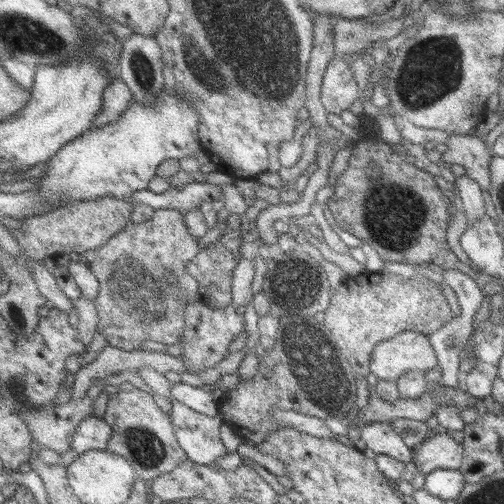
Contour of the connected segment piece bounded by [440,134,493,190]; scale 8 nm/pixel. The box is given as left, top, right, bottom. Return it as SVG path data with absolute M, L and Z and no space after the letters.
M450 135L445 142L447 150L441 154L441 161L450 164L459 164L465 168L465 174L472 177L484 190L490 186L490 159L493 157L486 147L485 141L474 135Z

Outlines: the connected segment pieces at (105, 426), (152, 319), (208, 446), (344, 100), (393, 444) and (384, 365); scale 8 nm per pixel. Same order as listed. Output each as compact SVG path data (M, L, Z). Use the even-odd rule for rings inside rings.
M92 416L78 423L71 436L71 449L78 454L89 450L106 451L108 440L112 436L111 426L103 419Z
M162 208L148 217L150 220L146 222L131 222L99 248L81 253L79 259L79 263L84 264L99 281L99 295L94 301L99 318L97 330L109 346L122 351L136 350L146 341L166 347L179 344L185 325L185 306L194 302L199 289L196 280L186 273L186 264L199 254L201 248L190 236L183 213ZM168 276L174 276L174 285L168 283Z
M170 399L170 418L173 431L188 459L203 465L211 465L217 458L228 453L220 440L220 426L223 413L216 416L200 414L184 406L176 399Z
M337 58L332 59L323 74L321 103L327 112L340 114L348 110L356 98L361 97L359 86L348 64Z
M372 423L359 428L360 439L376 454L385 454L408 464L413 460L414 450L406 446L402 436L391 423Z
M404 331L374 348L369 368L377 379L392 382L408 372L426 374L436 366L437 358L427 335Z

